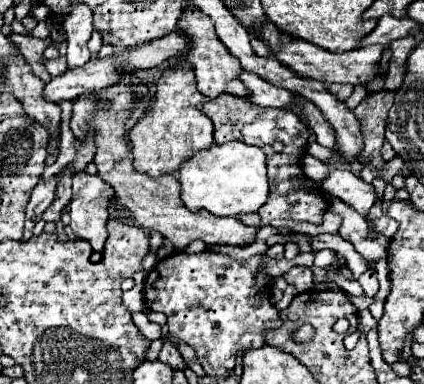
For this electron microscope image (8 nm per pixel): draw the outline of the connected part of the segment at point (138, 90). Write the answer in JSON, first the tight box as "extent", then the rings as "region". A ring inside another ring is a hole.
{"extent":[71,73,257,251],"region":[[[135,73],[123,75],[121,81],[105,91],[95,95],[85,95],[73,103],[73,117],[71,117],[71,131],[75,137],[83,137],[87,131],[95,133],[97,153],[93,163],[97,165],[97,175],[115,189],[115,199],[109,207],[109,215],[121,223],[145,227],[159,231],[165,239],[171,239],[175,251],[181,251],[189,245],[189,241],[203,239],[205,243],[227,243],[245,247],[255,241],[257,227],[247,227],[233,217],[215,217],[209,211],[189,211],[179,197],[179,183],[173,175],[149,177],[137,173],[133,167],[133,153],[131,143],[127,139],[129,129],[133,125],[131,119],[141,119],[141,113],[149,107],[149,89],[143,85]],[[99,97],[107,97],[111,101],[111,109],[99,109]]]}

